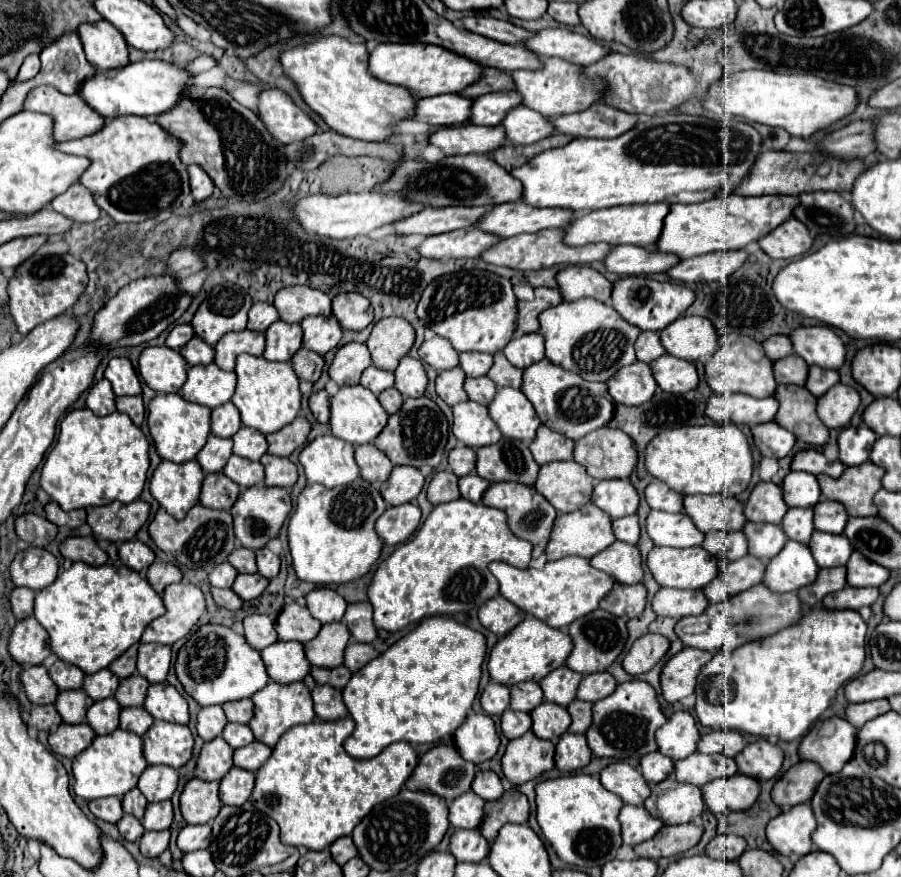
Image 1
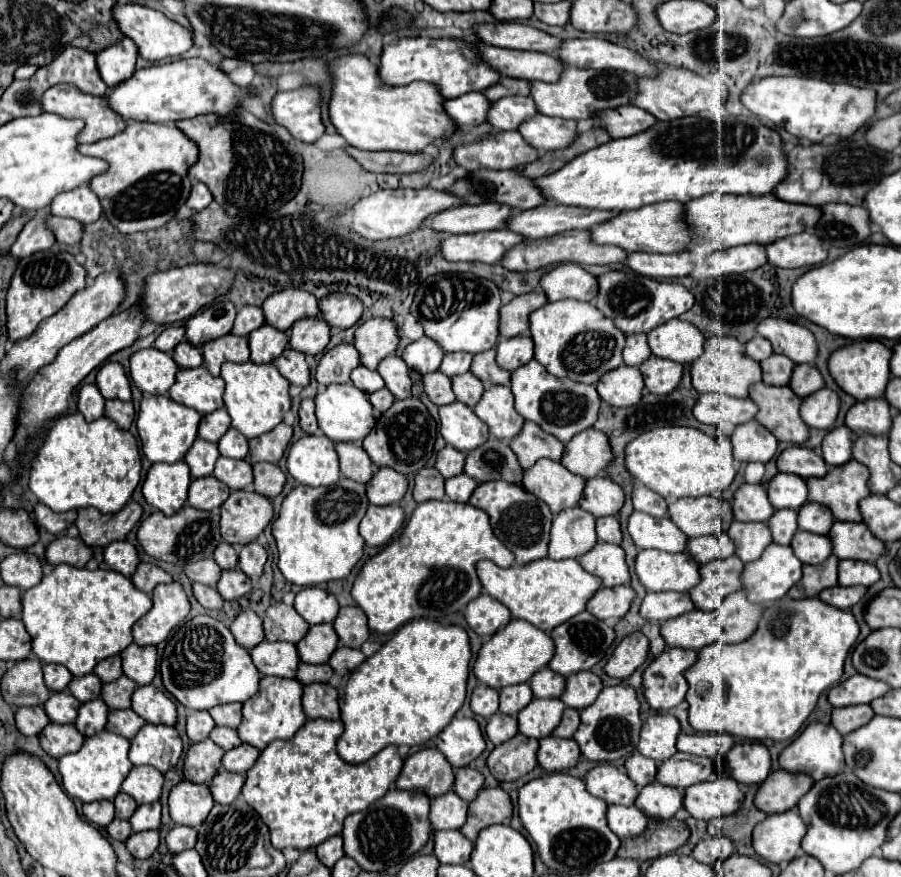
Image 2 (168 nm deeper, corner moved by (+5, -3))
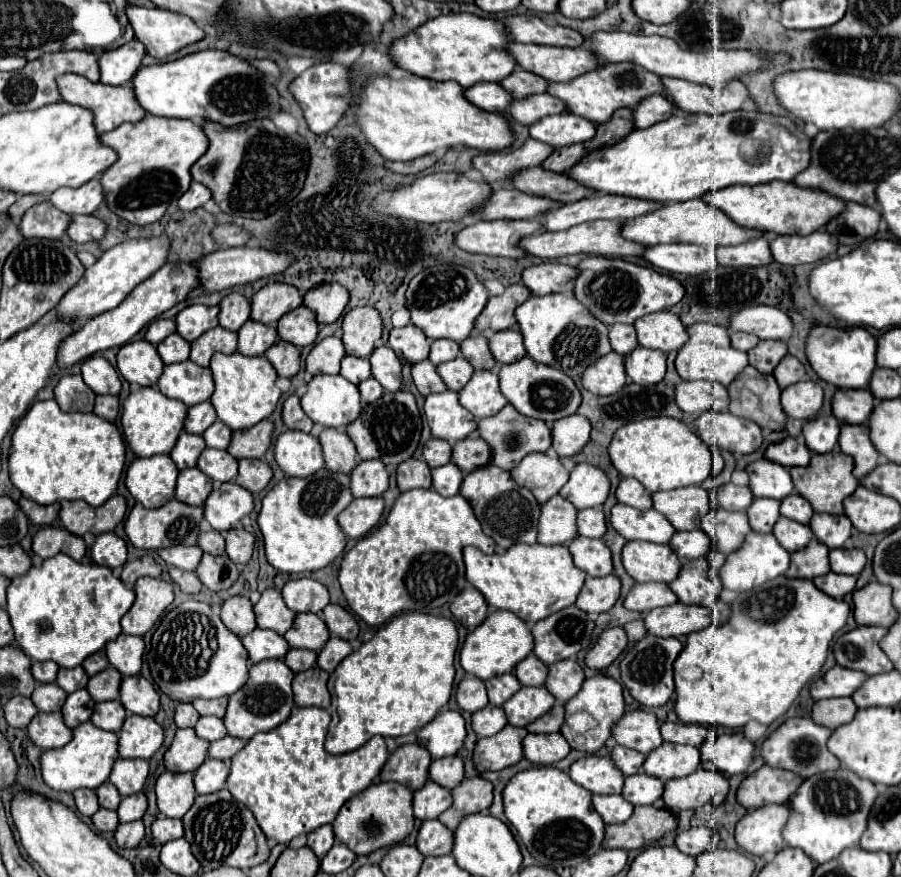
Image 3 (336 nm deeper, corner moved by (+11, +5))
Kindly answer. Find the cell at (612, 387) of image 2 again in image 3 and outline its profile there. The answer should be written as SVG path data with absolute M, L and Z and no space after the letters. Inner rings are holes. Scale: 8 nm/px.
M611 351L609 355L597 359L585 373L583 373L583 385L595 395L613 395L621 391L621 387L627 383L625 375L625 357Z

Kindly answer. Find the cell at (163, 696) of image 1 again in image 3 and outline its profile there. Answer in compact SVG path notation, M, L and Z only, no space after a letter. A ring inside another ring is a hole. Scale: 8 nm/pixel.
M141 675L125 677L121 683L121 697L119 701L123 707L135 715L155 717L159 711L159 693L155 687Z

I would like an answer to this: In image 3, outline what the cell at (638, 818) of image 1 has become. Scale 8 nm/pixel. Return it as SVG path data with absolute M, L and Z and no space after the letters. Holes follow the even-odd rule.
M593 795L593 807L607 825L625 823L633 815L633 805L621 795Z

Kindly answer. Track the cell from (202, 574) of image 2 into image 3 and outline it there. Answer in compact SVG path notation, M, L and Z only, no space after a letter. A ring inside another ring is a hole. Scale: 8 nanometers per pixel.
M173 545L173 547L161 549L159 555L169 567L179 567L183 571L197 571L197 563L201 561L203 551L197 545L193 545L193 547Z

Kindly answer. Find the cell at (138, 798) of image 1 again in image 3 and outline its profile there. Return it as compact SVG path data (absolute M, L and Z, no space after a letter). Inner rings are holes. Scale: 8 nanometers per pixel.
M103 783L99 789L97 789L97 797L99 797L99 805L101 807L105 807L105 809L111 809L111 811L115 811L117 807L119 807L119 803L121 803L121 795L119 795L119 791L117 791L117 787L113 785L113 783Z

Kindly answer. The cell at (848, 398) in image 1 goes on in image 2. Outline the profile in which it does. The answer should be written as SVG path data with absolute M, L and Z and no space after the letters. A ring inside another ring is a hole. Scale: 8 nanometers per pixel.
M823 387L801 401L801 417L809 427L831 429L839 413L839 397L835 391Z

